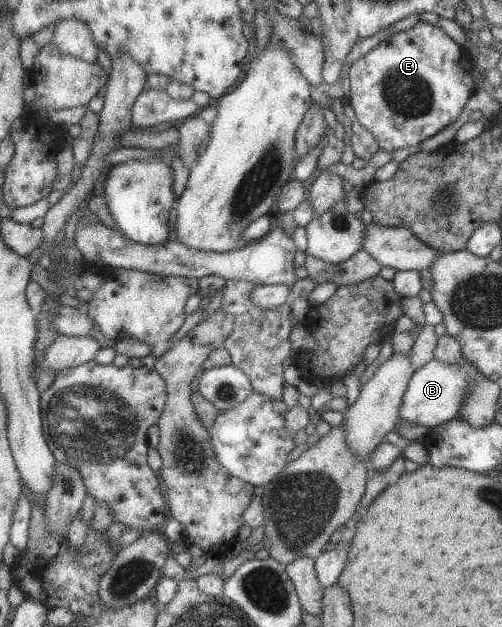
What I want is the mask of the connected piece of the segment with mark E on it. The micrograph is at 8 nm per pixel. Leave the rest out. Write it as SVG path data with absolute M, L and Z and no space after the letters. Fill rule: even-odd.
M422 21L407 31L390 34L348 66L350 90L345 102L353 107L354 121L372 133L380 150L392 152L409 145L417 146L453 123L467 99L476 91L475 67L470 65L468 55L468 51L447 37L439 27Z

